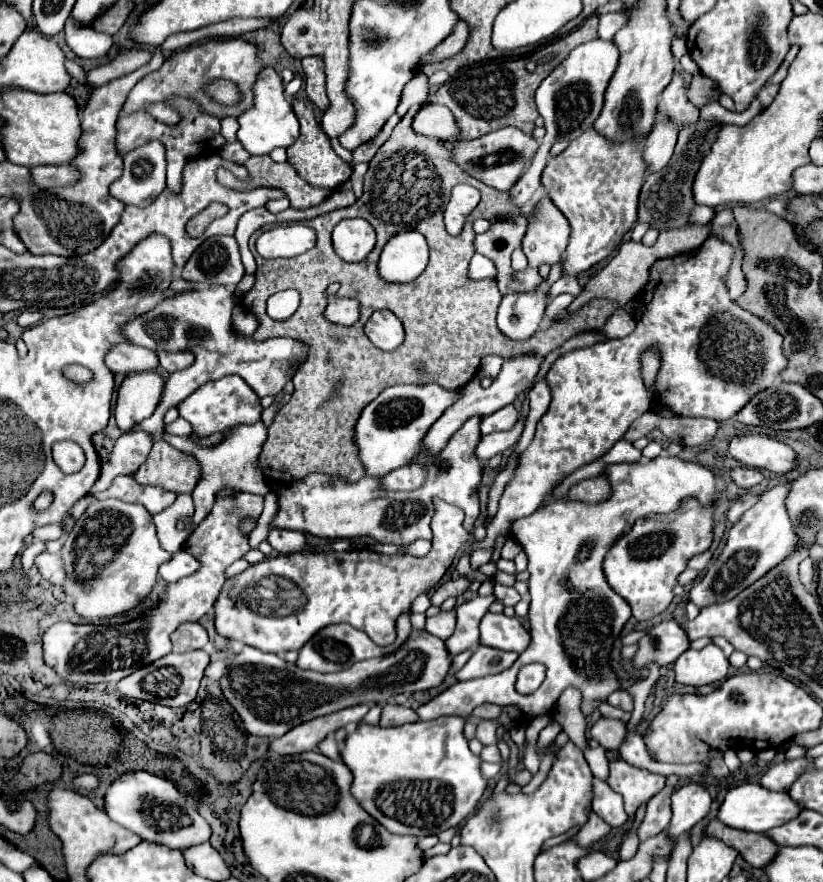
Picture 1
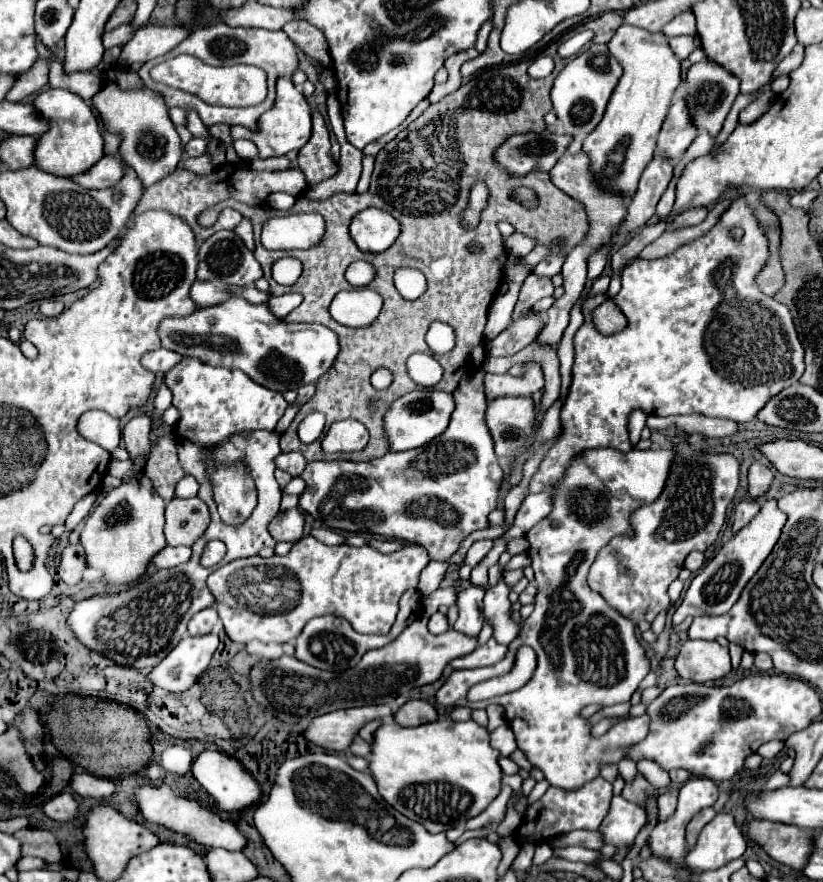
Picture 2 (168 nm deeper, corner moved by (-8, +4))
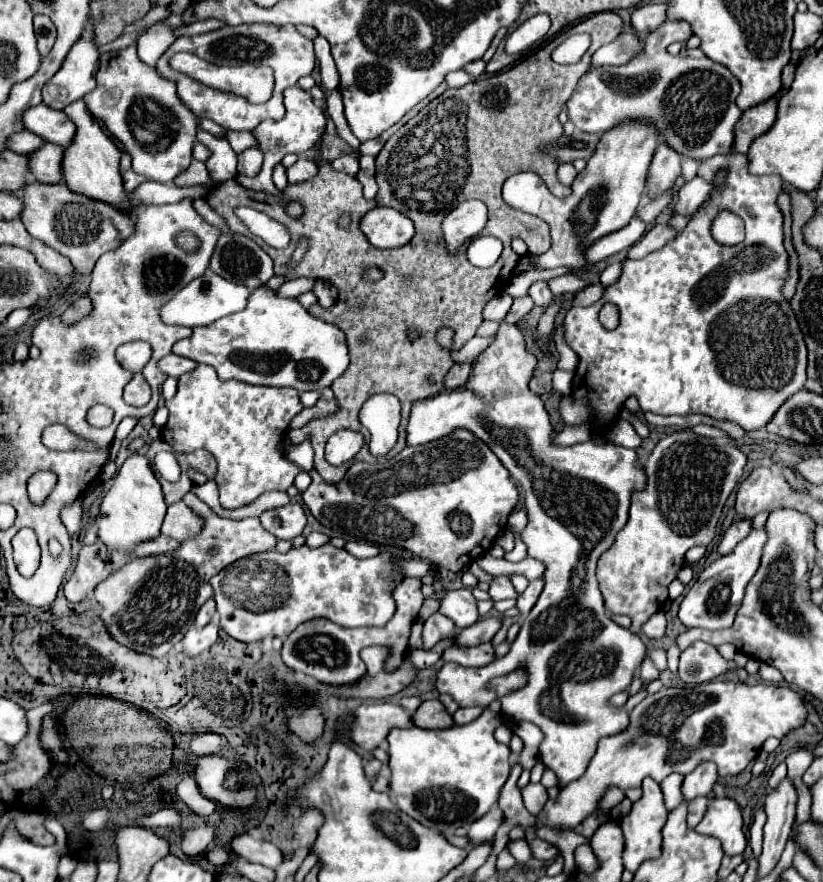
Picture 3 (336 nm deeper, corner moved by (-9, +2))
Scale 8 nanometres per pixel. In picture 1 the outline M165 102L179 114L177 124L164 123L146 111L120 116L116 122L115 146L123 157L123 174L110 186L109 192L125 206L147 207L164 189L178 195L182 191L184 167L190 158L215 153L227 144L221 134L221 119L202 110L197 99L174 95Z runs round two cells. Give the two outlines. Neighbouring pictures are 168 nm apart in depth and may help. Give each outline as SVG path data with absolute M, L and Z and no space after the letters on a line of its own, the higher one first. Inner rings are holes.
M171 96L165 100L168 107L177 111L180 121L177 124L167 124L161 119L154 118L146 111L135 112L135 114L120 116L116 122L116 151L120 157L135 148L142 147L148 142L158 141L165 146L165 157L167 161L167 190L171 194L178 195L182 191L184 167L190 158L200 157L208 153L215 153L227 144L227 140L221 134L221 119L211 116L202 110L197 99L183 96Z
M151 141L123 157L123 174L110 186L109 192L125 206L144 208L152 204L164 189L167 189L165 146L158 141Z

